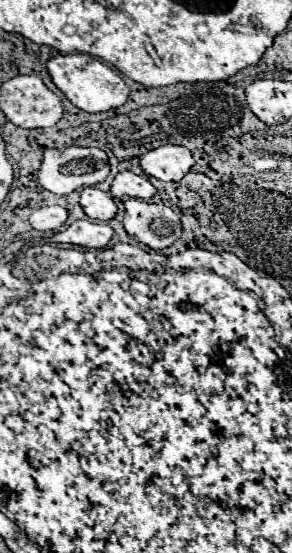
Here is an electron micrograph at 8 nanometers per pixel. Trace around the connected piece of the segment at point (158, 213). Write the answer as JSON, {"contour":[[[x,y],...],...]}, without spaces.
{"contour":[[[139,199],[125,201],[123,227],[131,239],[149,245],[153,251],[161,251],[181,237],[181,221],[167,205]]]}

